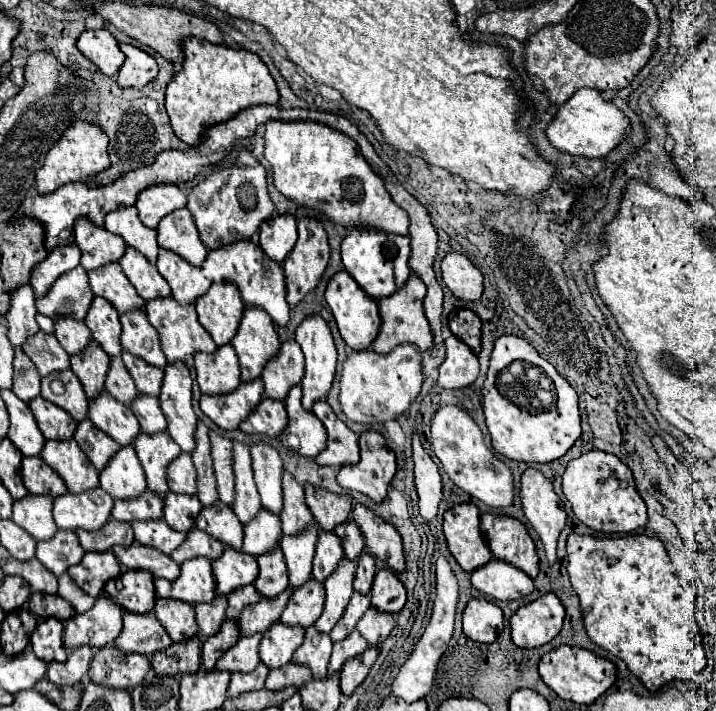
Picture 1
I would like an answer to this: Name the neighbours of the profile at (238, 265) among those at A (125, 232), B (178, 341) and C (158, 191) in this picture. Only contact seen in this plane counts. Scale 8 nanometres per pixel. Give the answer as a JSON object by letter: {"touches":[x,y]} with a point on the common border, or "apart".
{"A":"apart","B":"apart","C":"apart"}

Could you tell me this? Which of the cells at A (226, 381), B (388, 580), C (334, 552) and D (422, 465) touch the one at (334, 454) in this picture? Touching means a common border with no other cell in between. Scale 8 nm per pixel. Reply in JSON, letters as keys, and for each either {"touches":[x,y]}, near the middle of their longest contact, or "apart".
{"A":"apart","B":"apart","C":"apart","D":"apart"}

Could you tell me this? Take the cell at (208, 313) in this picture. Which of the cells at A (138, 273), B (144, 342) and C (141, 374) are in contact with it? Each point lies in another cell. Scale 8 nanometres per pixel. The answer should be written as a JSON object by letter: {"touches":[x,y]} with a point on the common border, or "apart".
{"A":"apart","B":"apart","C":"apart"}

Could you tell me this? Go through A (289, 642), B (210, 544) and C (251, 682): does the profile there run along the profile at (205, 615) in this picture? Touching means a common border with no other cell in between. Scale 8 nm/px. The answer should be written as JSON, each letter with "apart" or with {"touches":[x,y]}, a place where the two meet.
{"A":"apart","B":"apart","C":"apart"}

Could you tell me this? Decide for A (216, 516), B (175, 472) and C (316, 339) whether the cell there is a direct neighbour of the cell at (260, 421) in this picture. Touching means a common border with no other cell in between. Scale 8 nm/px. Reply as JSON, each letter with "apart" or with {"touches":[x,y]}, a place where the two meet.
{"A":"apart","B":"apart","C":"apart"}

